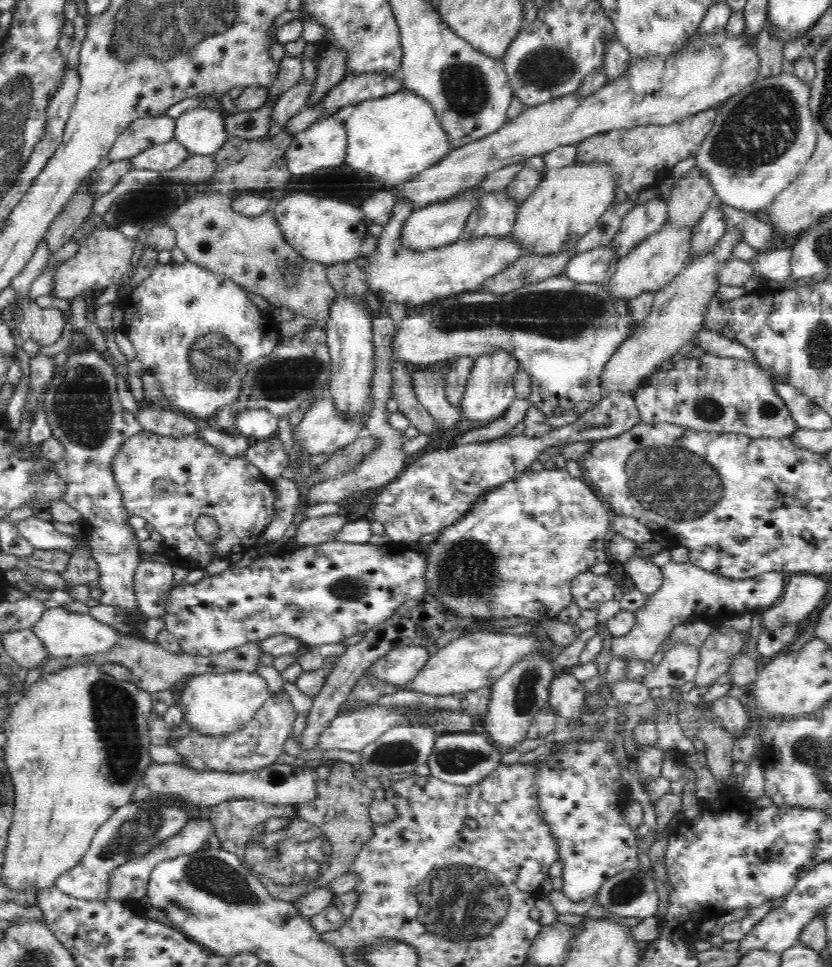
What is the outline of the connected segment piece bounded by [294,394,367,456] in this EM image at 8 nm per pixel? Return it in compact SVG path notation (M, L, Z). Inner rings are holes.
M325 394L303 414L294 432L294 442L310 456L336 452L362 436L366 421L345 422L337 414L331 397Z

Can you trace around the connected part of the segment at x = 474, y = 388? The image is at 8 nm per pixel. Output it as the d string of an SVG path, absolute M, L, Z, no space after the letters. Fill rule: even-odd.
M498 350L496 355L484 355L474 358L474 368L467 378L466 392L462 399L462 412L468 420L490 424L492 420L502 419L515 401L514 376L520 369L518 361L509 353Z

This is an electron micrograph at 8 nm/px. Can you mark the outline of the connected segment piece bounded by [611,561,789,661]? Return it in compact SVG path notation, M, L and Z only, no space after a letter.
M672 561L662 566L661 570L663 583L649 596L649 602L636 612L634 628L626 636L612 638L611 650L614 657L649 661L675 626L685 622L725 618L742 611L752 612L759 607L770 608L781 600L789 577L773 571L755 578L732 580L720 578L690 562L682 564Z

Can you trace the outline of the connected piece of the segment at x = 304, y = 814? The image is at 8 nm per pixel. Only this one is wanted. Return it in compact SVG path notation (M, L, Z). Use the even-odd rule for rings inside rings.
M330 763L330 774L325 780L316 780L316 789L318 796L305 804L270 805L251 798L228 800L212 806L208 818L214 824L220 848L240 858L273 897L290 903L348 873L363 844L373 835L368 808L375 799L375 790L354 777L350 763Z

